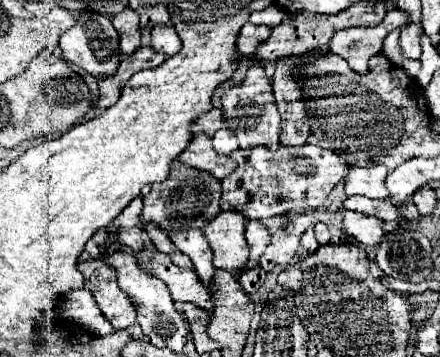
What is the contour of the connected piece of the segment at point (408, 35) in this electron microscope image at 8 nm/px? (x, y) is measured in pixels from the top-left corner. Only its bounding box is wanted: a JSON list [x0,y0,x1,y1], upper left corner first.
[400,24,422,58]

